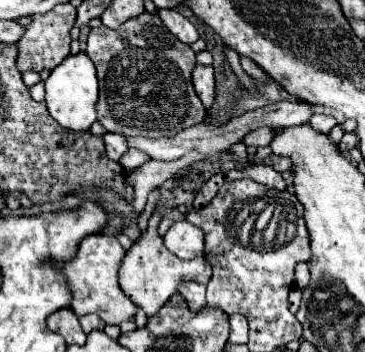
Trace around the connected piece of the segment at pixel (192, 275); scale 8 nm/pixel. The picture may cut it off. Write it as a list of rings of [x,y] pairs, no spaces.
[[[153,213],[149,219],[149,229],[133,243],[133,247],[127,251],[119,269],[121,289],[125,291],[125,295],[131,295],[133,303],[137,303],[147,313],[147,317],[153,317],[171,299],[171,295],[177,293],[177,287],[183,281],[195,281],[195,283],[207,285],[211,279],[211,267],[205,261],[205,257],[183,261],[171,255],[171,251],[167,251],[167,247],[163,245],[163,239],[157,235],[159,221],[161,217]]]

